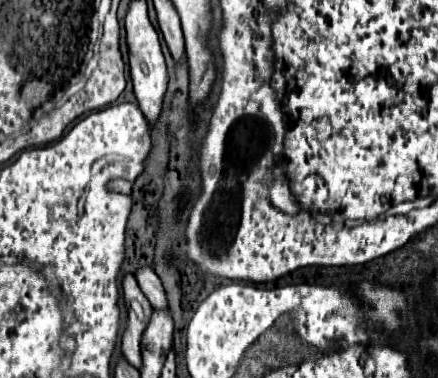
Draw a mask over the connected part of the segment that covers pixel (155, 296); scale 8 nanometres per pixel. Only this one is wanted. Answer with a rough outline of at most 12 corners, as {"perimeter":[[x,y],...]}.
{"perimeter":[[150,266],[134,272],[154,308],[168,308],[162,282]]}

